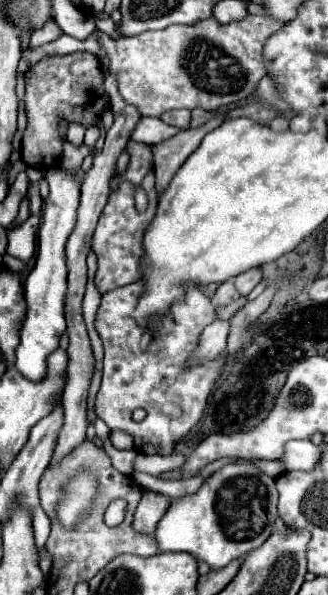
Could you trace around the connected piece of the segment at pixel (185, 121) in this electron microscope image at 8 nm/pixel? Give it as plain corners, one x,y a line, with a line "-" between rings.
177,109
177,111
167,111
161,117
165,123
179,127
179,129
189,129
189,121
191,121
191,111
189,109

